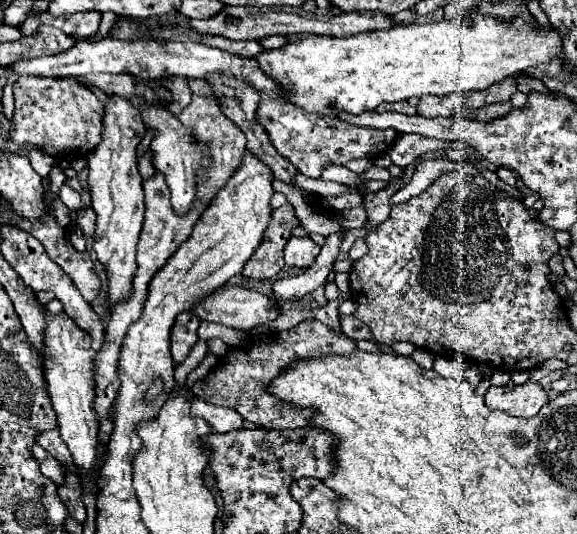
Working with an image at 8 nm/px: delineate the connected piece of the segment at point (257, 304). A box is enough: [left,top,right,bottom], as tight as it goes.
[193,287,281,333]

